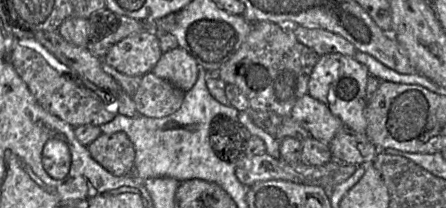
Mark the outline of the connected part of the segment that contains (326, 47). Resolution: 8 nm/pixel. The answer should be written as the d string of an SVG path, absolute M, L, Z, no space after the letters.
M296 25L291 31L301 44L312 48L320 56L329 53L354 56L356 52L353 44L345 38L321 28Z

